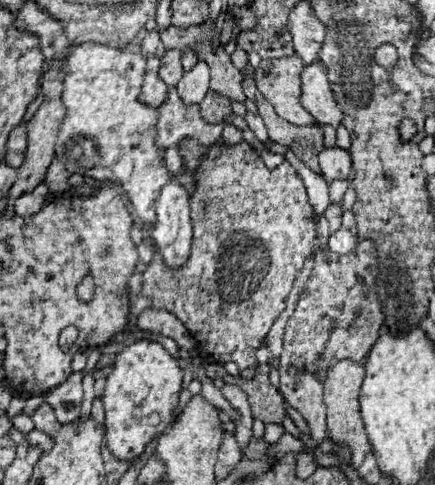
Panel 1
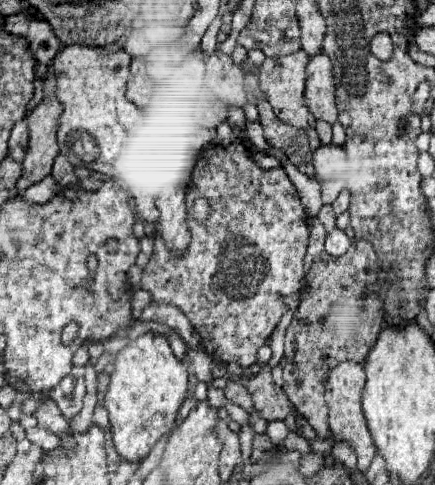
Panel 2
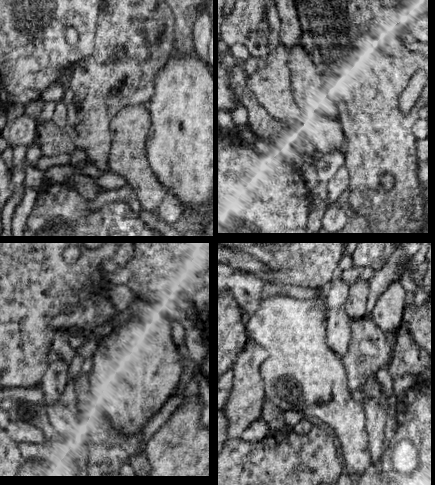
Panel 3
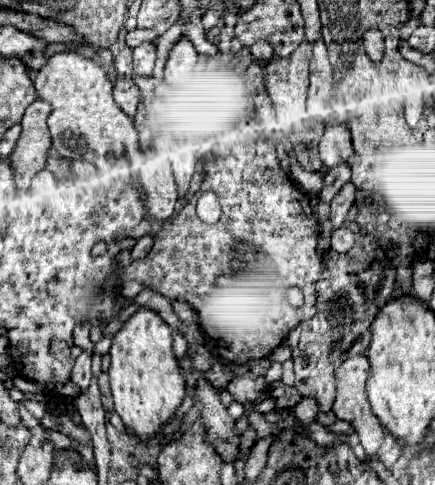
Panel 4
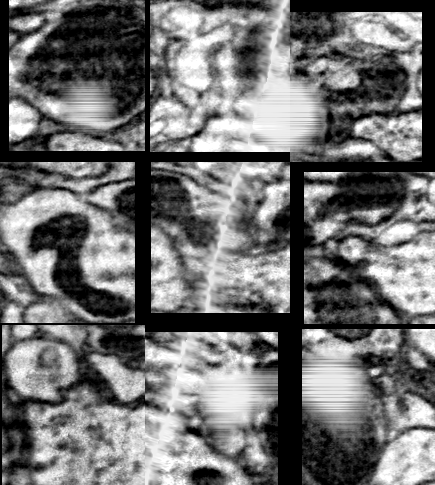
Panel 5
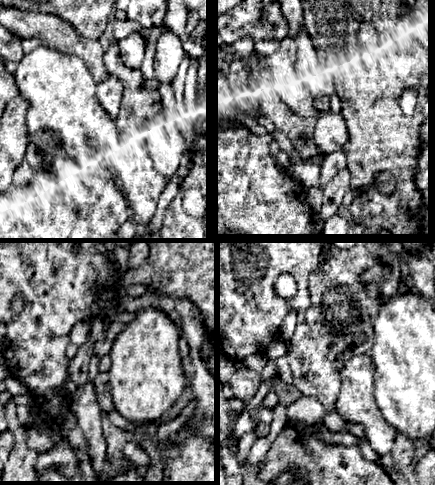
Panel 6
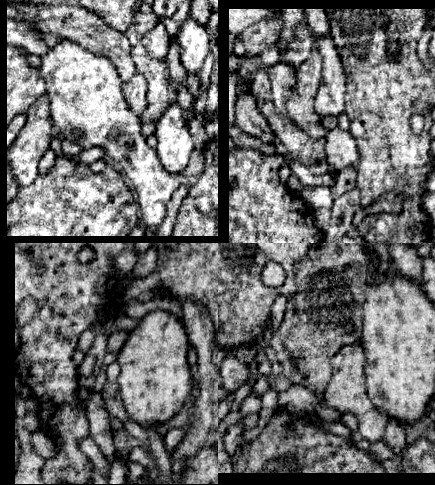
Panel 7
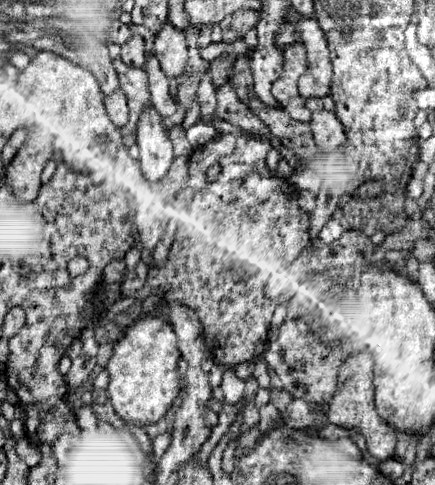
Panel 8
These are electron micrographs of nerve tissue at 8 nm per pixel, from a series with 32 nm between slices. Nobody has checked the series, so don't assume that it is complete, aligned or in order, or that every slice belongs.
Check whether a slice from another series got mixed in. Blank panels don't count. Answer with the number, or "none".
5

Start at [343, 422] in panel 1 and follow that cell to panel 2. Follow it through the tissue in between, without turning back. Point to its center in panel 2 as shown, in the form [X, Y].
[347, 420]

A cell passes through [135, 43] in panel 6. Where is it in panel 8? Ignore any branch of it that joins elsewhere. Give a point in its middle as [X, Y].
[133, 54]

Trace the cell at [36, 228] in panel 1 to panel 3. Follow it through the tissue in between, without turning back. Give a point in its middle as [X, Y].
[17, 287]

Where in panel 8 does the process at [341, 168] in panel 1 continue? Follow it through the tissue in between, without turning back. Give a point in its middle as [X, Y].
[329, 132]

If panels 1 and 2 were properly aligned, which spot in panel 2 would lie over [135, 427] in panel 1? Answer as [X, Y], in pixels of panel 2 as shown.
[141, 433]

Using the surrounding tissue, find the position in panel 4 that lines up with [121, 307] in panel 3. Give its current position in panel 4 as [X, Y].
[132, 301]

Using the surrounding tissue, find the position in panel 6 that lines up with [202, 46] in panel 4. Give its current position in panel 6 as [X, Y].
[187, 44]

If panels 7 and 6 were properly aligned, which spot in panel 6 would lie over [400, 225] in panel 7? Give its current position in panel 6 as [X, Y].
[390, 204]

